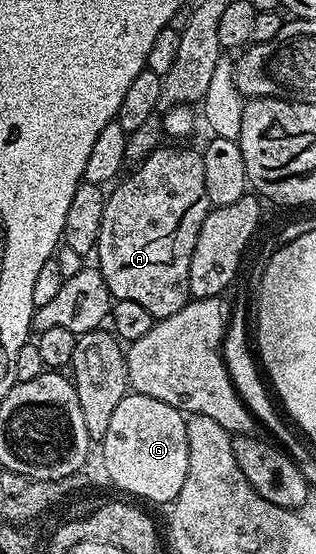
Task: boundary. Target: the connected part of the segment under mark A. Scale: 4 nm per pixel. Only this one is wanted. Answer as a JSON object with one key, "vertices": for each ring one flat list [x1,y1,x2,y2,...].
{"vertices":[[184,144,172,145,176,146,159,145,144,159,135,163,111,187,112,194,110,190,104,203,102,228,98,232,94,251,98,269,102,272,106,288,112,293,113,299,135,300,156,320,174,316,174,312,178,312,190,301,188,293,190,260,194,256,194,244,198,240,202,220,206,220,210,209,206,196,203,153,199,149,187,150,182,146]]}

